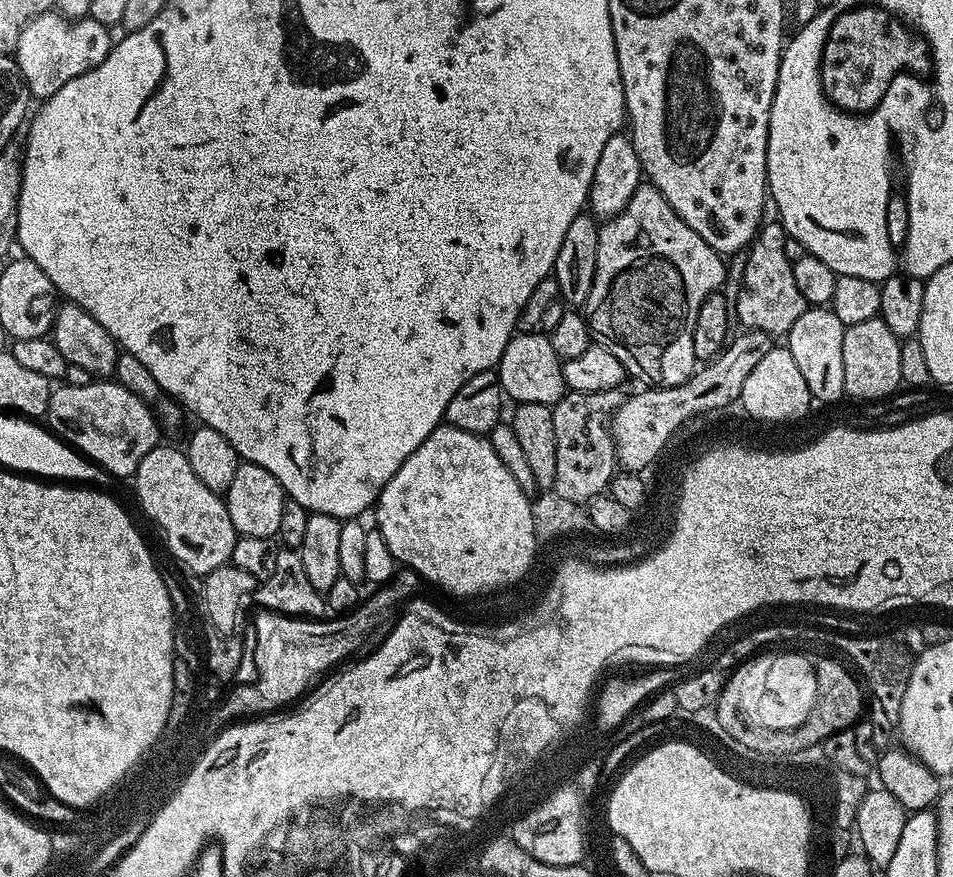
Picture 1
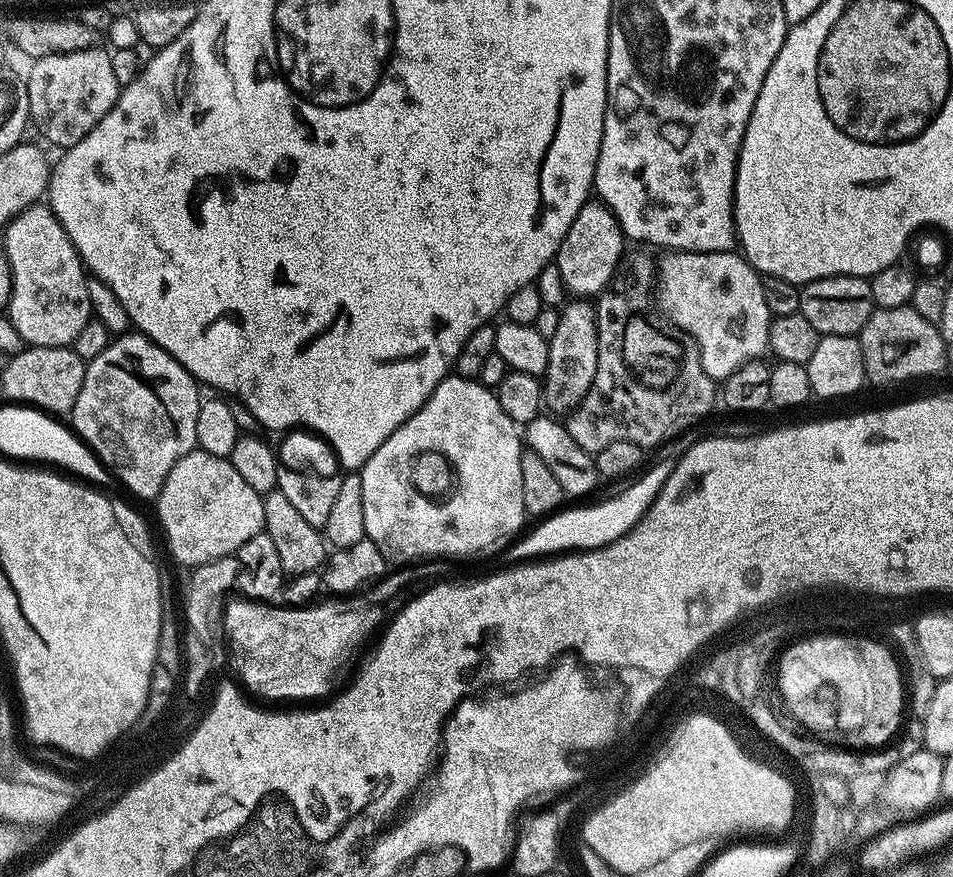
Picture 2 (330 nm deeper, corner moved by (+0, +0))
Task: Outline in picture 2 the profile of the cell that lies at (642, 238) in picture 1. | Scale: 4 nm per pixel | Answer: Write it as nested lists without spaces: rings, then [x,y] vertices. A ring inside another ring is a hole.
[[[673,251],[664,264],[660,287],[664,294],[664,308],[674,323],[696,341],[700,349],[700,361],[713,380],[723,382],[730,374],[739,371],[744,364],[759,361],[769,355],[772,342],[773,317],[766,306],[764,280],[759,272],[744,259],[743,255],[731,252],[677,252]]]

